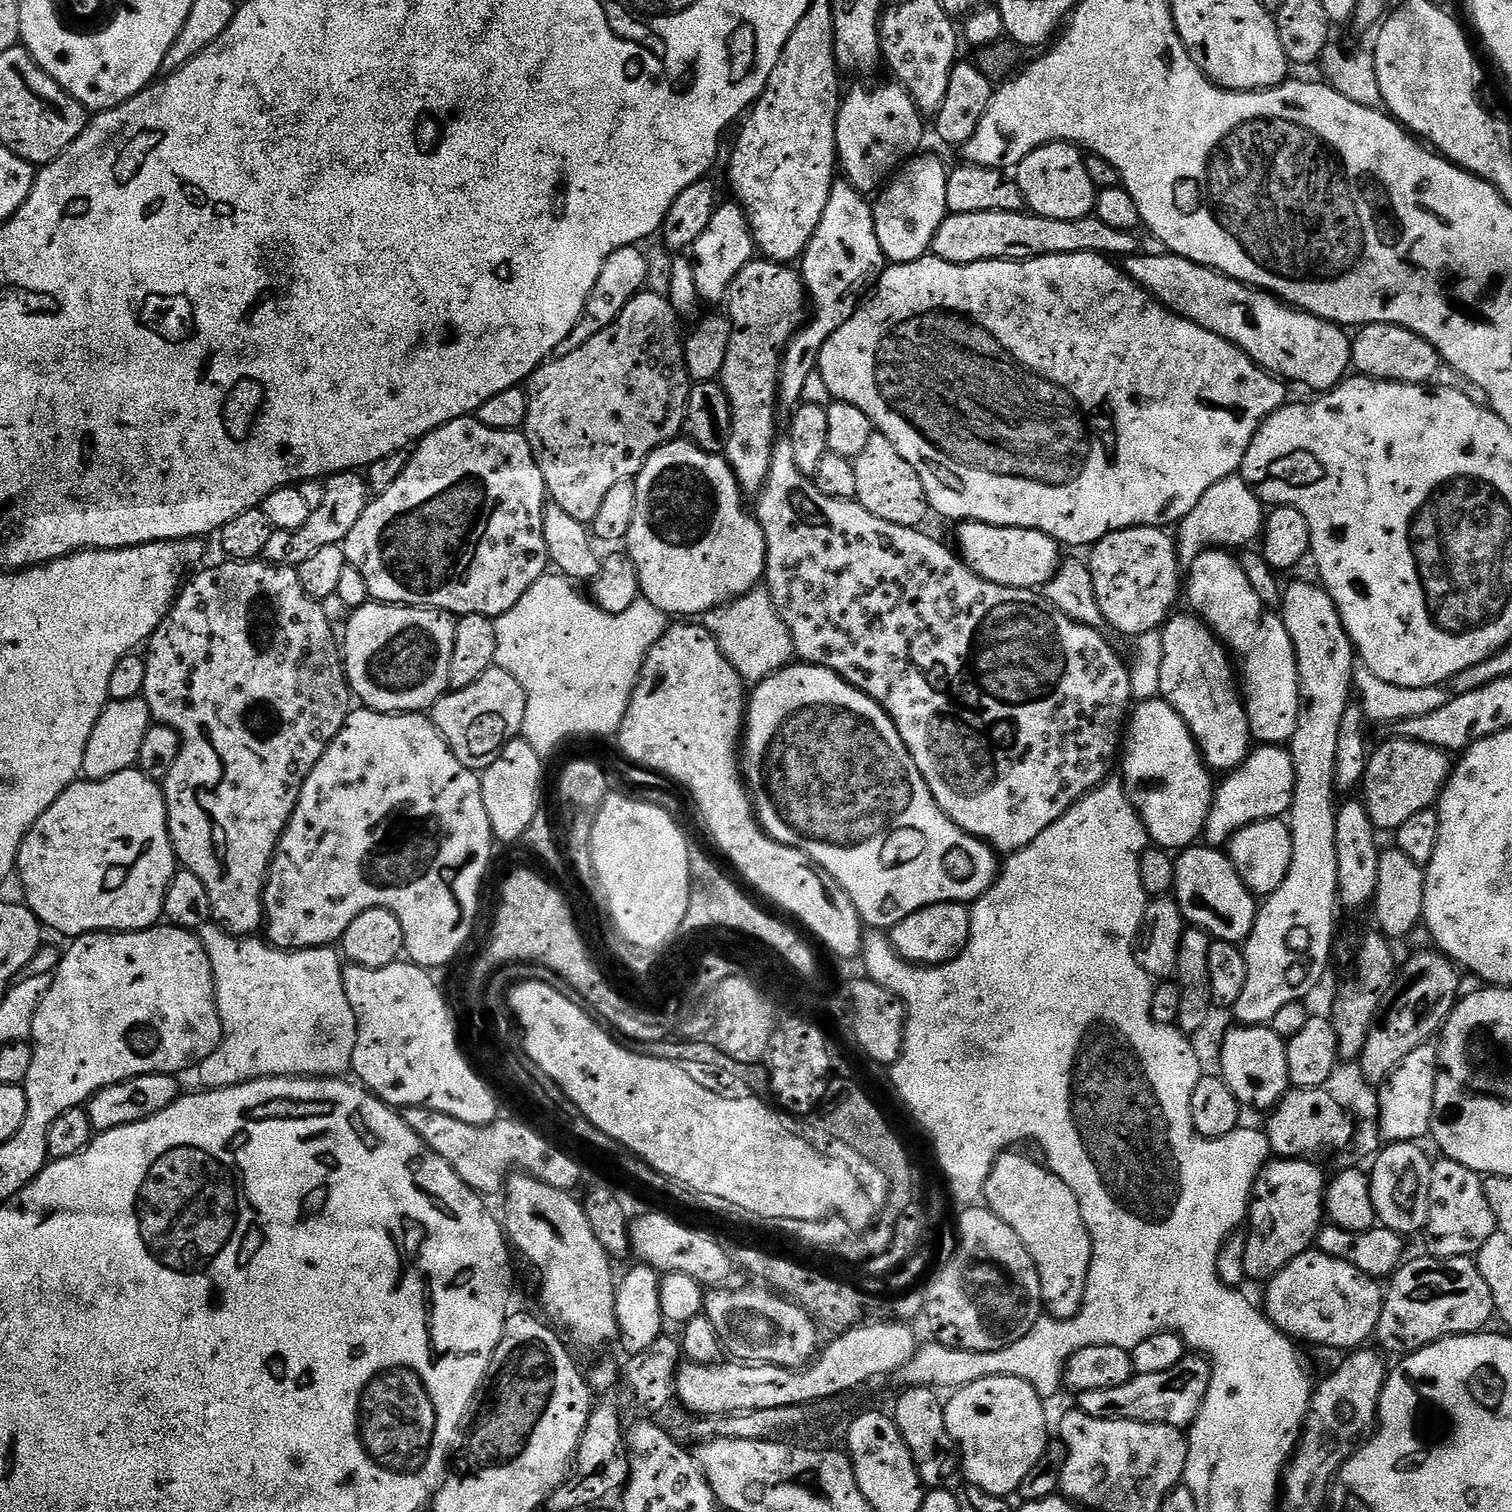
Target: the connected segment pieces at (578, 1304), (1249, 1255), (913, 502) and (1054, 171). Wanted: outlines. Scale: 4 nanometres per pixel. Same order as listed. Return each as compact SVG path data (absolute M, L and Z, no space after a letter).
M513 1174L502 1193L502 1227L511 1247L515 1251L517 1248L540 1275L543 1315L561 1333L568 1332L567 1339L573 1345L600 1348L611 1340L613 1343L620 1334L616 1321L618 1280L615 1275L612 1277L613 1261L594 1238L583 1203L572 1195L571 1191L546 1186L527 1174Z
M1272 1158L1260 1171L1260 1176L1252 1188L1252 1203L1248 1205L1246 1221L1246 1274L1248 1280L1267 1282L1277 1276L1294 1258L1309 1251L1315 1245L1316 1236L1326 1220L1326 1176L1324 1172L1308 1158L1289 1160Z
M873 434L870 442L852 461L854 475L858 485L855 501L861 504L874 518L882 518L885 522L894 522L894 526L920 528L923 520L930 516L928 495L922 486L922 478L914 471L914 466L894 450L894 442L890 438Z
M1044 144L1031 152L1014 169L1014 179L1022 190L1025 205L1035 215L1059 220L1073 220L1093 215L1098 190L1086 174L1085 153L1075 144Z

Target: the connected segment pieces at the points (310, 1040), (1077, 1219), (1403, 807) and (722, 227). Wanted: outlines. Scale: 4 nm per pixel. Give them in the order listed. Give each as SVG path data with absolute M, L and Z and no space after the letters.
M215 922L198 929L198 935L212 963L216 1009L224 1027L220 1045L199 1069L205 1089L229 1088L267 1076L340 1078L352 1072L358 1030L354 1010L350 1010L350 998L346 998L345 965L335 947L274 948L260 938L232 936Z
M1009 1150L997 1158L990 1170L990 1178L984 1183L983 1203L992 1209L1006 1226L1010 1226L1022 1238L1026 1250L1030 1250L1030 1258L1034 1258L1034 1266L1038 1270L1038 1278L1042 1286L1042 1298L1047 1315L1055 1320L1069 1320L1079 1312L1084 1295L1088 1271L1092 1261L1092 1243L1086 1230L1086 1222L1082 1222L1082 1210L1078 1206L1078 1198L1062 1178L1052 1173L1044 1164L1030 1162L1030 1158L1020 1155L1019 1151Z
M1391 739L1369 755L1362 785L1362 803L1377 830L1394 830L1413 814L1418 814L1418 810L1433 807L1448 785L1454 767L1453 757L1443 748L1426 746L1413 740Z
M735 202L721 203L710 218L710 226L702 230L702 238L698 238L698 242L694 242L690 249L694 286L698 286L701 301L723 301L738 270L742 270L742 266L746 266L756 255L756 243L752 240L748 216L743 208Z

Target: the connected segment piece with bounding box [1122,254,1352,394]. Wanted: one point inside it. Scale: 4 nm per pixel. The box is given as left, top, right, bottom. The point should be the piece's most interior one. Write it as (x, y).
(1293, 345)

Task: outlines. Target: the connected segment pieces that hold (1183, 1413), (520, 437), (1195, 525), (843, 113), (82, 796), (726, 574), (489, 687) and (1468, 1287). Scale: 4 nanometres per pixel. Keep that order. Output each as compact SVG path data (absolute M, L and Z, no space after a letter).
M1188 1354L1182 1362L1178 1362L1178 1366L1174 1366L1174 1370L1166 1370L1162 1374L1133 1375L1132 1380L1122 1386L1079 1393L1078 1408L1090 1414L1090 1418L1165 1424L1171 1428L1187 1430L1202 1410L1202 1402L1206 1402L1206 1390L1210 1390L1211 1381L1211 1363L1199 1354Z
M475 418L451 420L426 434L415 445L406 470L398 474L398 479L390 485L390 490L369 499L366 510L362 510L362 518L358 518L354 530L350 530L350 534L344 539L344 557L350 566L354 566L354 570L361 572L368 595L373 601L381 604L403 604L406 608L437 608L450 612L457 618L466 614L482 614L495 618L506 614L506 610L510 610L510 606L514 606L514 602L518 602L518 598L522 598L522 594L526 594L526 590L530 590L530 586L534 586L534 582L538 582L538 578L549 571L546 534L542 531L542 514L547 500L548 491L544 485L542 470L538 470L538 462L534 462L530 442L524 437L523 431L490 430L490 426L482 426Z
M1237 474L1222 478L1215 486L1210 486L1206 494L1202 494L1198 506L1186 514L1175 533L1176 553L1181 565L1190 566L1203 552L1216 550L1223 546L1228 550L1244 550L1252 539L1259 537L1264 531L1266 519L1265 505L1256 497L1256 491L1246 483L1244 477Z
M900 83L876 84L873 88L856 84L849 92L847 89L836 115L836 159L843 179L859 192L875 193L897 169L921 151L924 122L925 117Z
M139 767L122 770L122 774L114 774L114 778L105 780L79 779L71 784L54 806L34 822L34 826L24 836L20 853L16 859L16 872L20 876L20 884L24 887L23 903L40 920L45 929L53 928L67 938L84 936L87 932L141 932L143 928L155 928L161 923L164 914L164 899L170 882L178 871L176 851L168 833L168 807L164 801L163 787L157 781L151 780Z
M677 438L668 444L664 444L658 450L654 450L648 456L648 461L642 466L642 470L635 479L636 482L636 505L634 506L634 523L630 526L630 534L626 541L628 557L634 562L634 570L638 570L638 582L640 583L640 594L643 599L648 600L658 610L667 612L672 618L700 618L705 614L713 612L716 608L722 608L731 604L733 600L753 591L756 584L765 579L764 567L768 561L766 554L766 538L762 526L751 511L744 509L745 497L740 490L740 484L736 475L732 473L731 466L723 455L702 450L687 438Z
M495 666L486 670L478 682L470 682L457 692L445 692L430 709L432 725L442 734L454 758L473 770L489 768L499 752L521 735L524 717L526 694L518 686L518 678Z
M1421 1254L1417 1260L1410 1260L1401 1263L1386 1284L1382 1314L1378 1318L1374 1337L1375 1343L1380 1343L1379 1347L1385 1353L1397 1352L1397 1357L1403 1358L1420 1348L1430 1346L1435 1340L1445 1340L1447 1336L1468 1336L1472 1332L1483 1332L1491 1325L1488 1323L1494 1320L1496 1310L1494 1298L1490 1294L1490 1286L1486 1286L1486 1278L1482 1278L1480 1267L1473 1257L1438 1258Z

